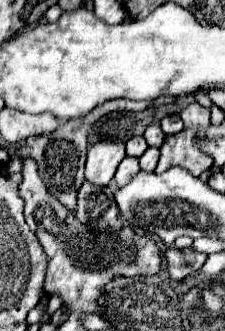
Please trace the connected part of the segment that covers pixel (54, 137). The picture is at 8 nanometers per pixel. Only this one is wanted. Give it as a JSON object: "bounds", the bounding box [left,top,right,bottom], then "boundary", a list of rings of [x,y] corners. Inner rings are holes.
{"bounds":[16,99,120,209],"boundary":[[[118,99],[106,101],[104,105],[98,105],[96,109],[92,109],[86,117],[76,117],[74,121],[66,121],[62,123],[56,131],[48,133],[48,135],[40,135],[34,139],[34,143],[30,147],[22,147],[16,157],[32,157],[38,165],[38,173],[46,185],[46,189],[50,191],[52,197],[56,197],[66,209],[76,209],[76,197],[78,197],[78,189],[84,183],[84,163],[86,163],[86,137],[90,127],[106,113],[118,111],[120,103]]]}

